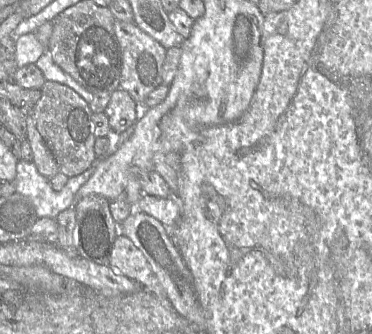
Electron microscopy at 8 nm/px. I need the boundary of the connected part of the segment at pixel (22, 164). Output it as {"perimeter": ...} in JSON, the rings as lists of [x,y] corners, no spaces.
{"perimeter":[[[23,159],[17,162],[16,192],[32,203],[38,218],[56,219],[58,214],[75,205],[75,194],[94,173],[96,165],[92,165],[83,173],[69,177],[60,191],[55,191],[50,180],[41,175],[34,162]]]}

